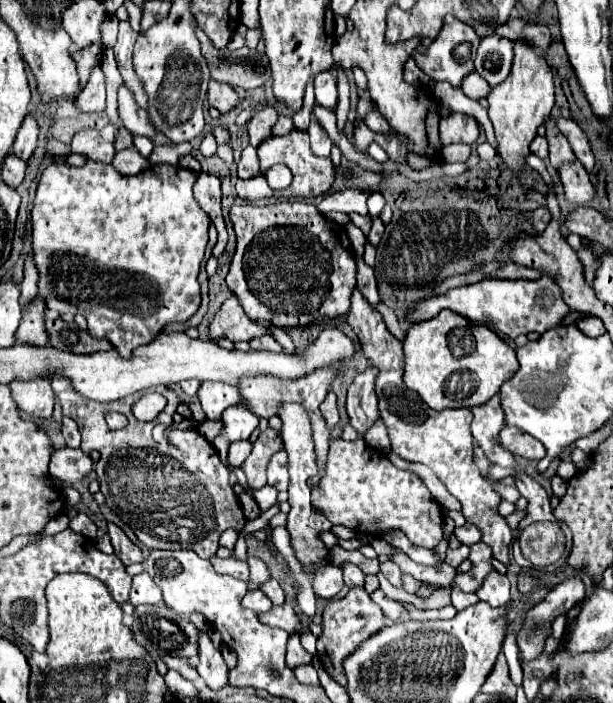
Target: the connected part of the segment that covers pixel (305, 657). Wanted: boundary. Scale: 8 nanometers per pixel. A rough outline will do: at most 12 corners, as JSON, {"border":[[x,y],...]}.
{"border":[[299,633],[287,643],[287,665],[295,669],[311,663],[311,655],[301,647]]}

